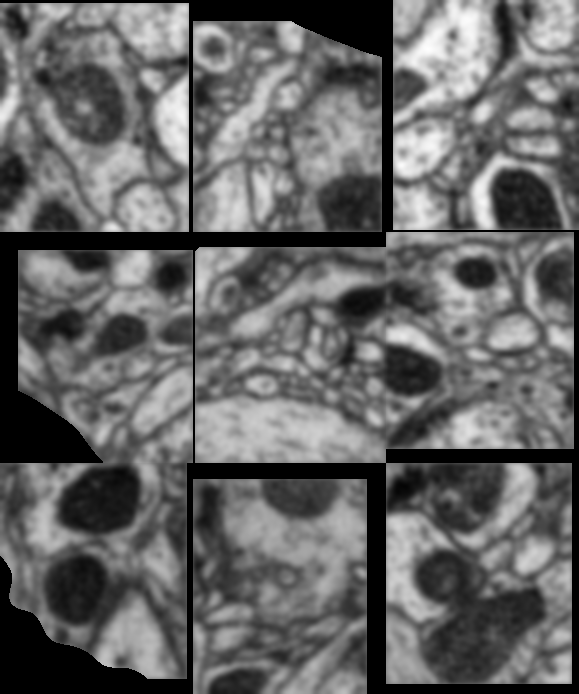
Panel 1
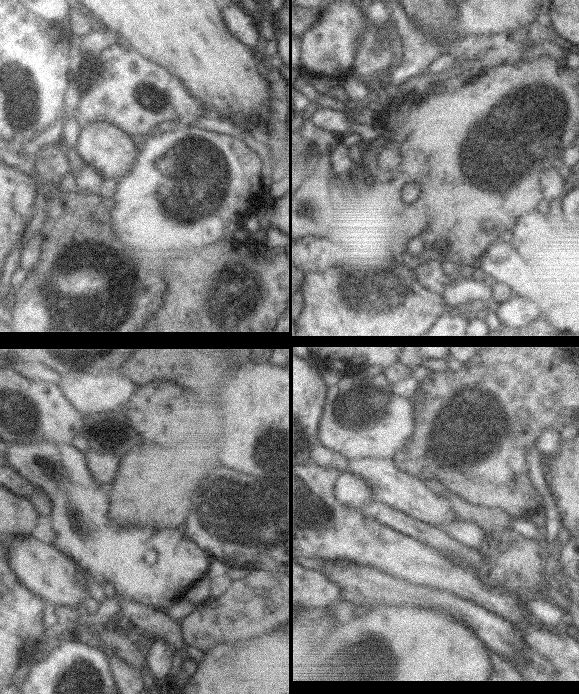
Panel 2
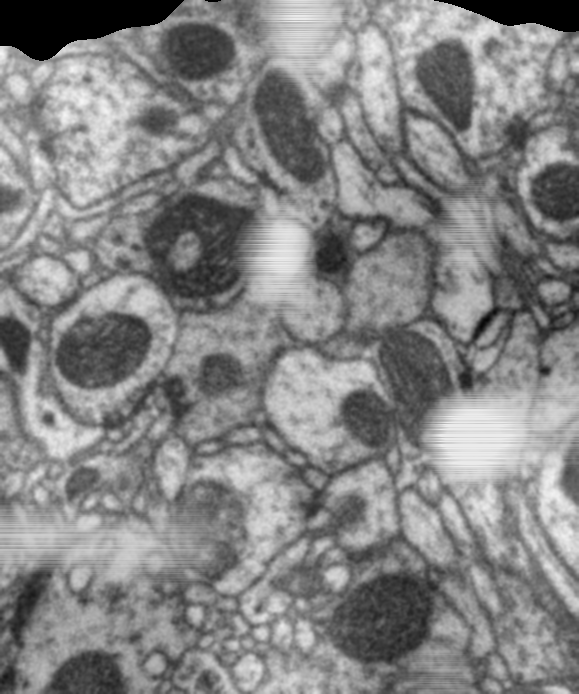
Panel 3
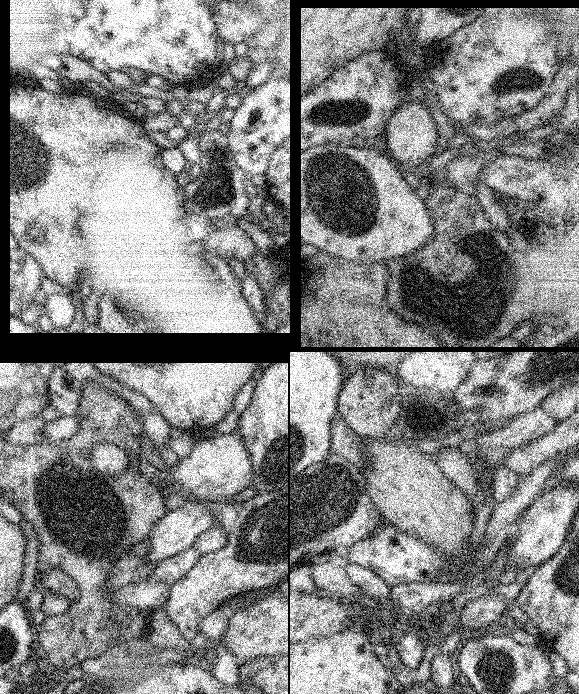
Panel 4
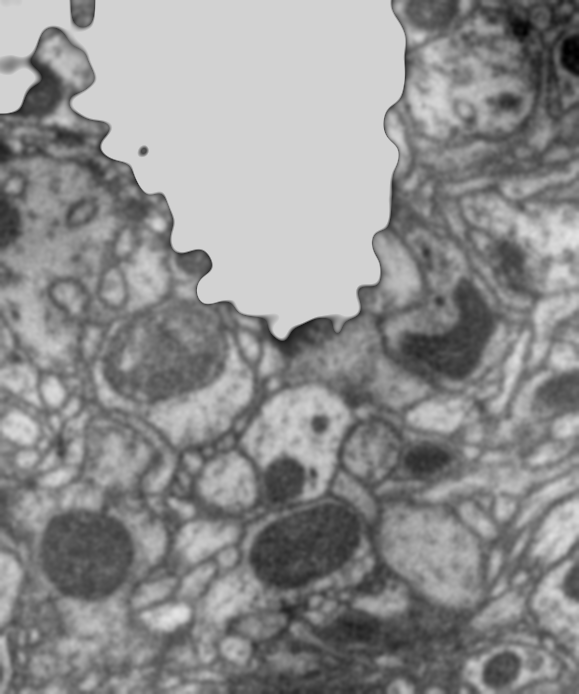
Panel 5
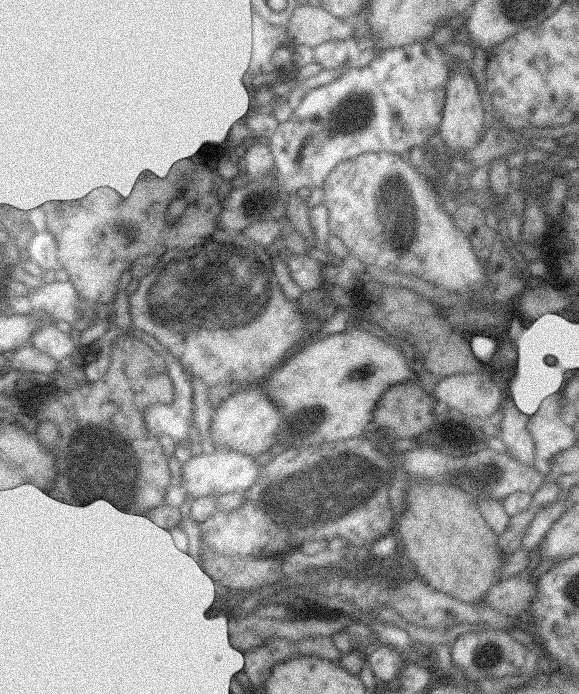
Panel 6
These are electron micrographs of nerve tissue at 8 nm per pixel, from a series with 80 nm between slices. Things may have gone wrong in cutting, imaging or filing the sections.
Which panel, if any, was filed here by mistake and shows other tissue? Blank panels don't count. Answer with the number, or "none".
none

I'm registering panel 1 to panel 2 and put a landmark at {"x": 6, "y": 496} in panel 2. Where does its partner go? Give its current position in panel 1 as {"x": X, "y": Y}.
{"x": 167, "y": 381}

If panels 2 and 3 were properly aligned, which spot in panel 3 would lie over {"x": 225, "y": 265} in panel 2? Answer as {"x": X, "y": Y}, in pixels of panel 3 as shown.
{"x": 189, "y": 372}

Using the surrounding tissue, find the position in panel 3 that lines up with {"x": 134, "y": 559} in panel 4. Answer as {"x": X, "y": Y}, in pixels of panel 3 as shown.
{"x": 442, "y": 563}

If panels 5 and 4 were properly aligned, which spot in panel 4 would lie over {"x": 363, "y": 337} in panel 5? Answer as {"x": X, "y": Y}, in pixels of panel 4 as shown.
{"x": 369, "y": 282}

